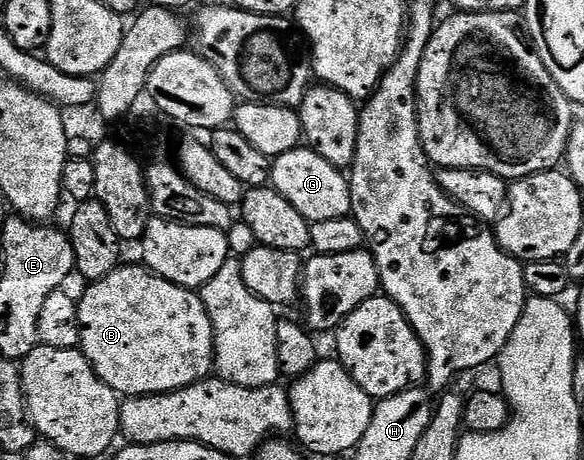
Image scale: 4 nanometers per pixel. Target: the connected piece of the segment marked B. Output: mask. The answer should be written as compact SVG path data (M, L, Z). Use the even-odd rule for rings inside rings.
M119 265L108 276L101 278L99 282L91 282L85 288L82 298L77 299L78 319L82 325L82 340L80 349L85 354L86 359L92 364L96 376L108 384L114 393L119 396L145 396L147 394L171 394L174 390L183 390L186 386L191 386L193 382L200 382L203 378L211 377L214 369L214 332L209 320L209 314L205 310L199 295L193 290L187 290L185 286L177 286L168 280L164 280L159 274L151 274L145 265L138 266Z

